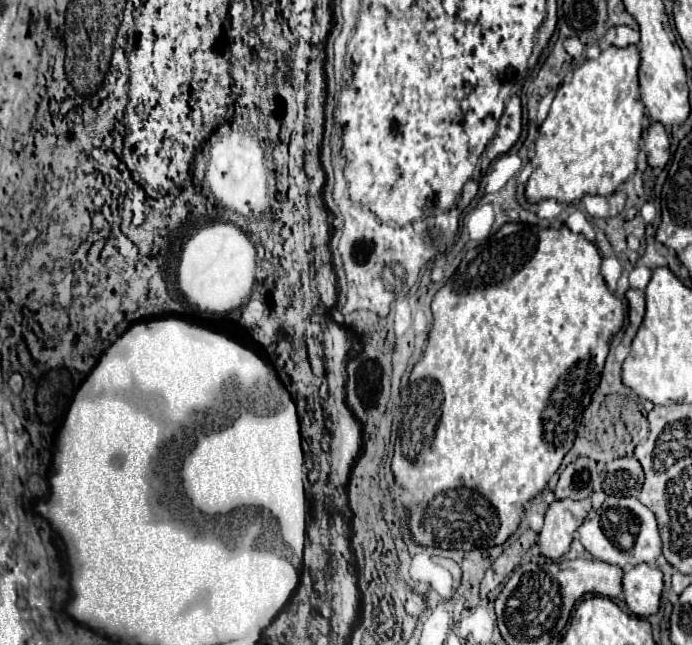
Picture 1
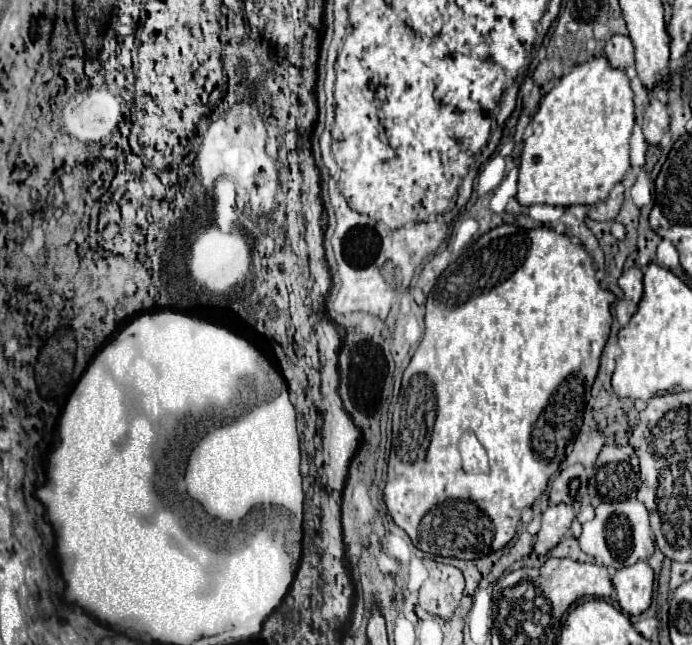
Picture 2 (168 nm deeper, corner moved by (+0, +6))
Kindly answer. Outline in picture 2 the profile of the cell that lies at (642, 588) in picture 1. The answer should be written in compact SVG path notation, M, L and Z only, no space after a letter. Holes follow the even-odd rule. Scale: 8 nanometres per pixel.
M646 561L618 569L612 577L612 583L624 615L640 615L650 607L654 571Z

